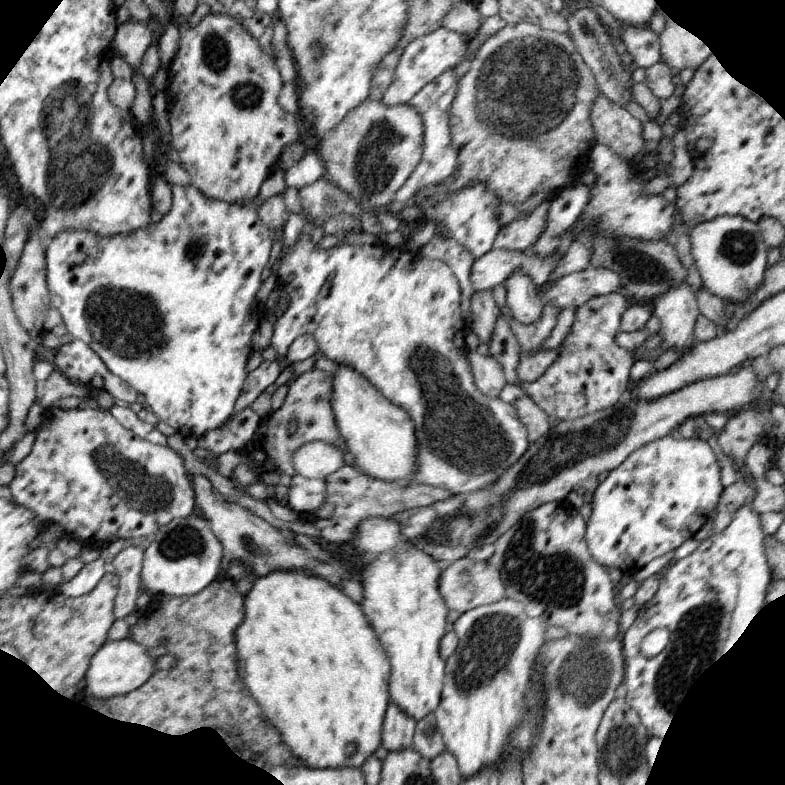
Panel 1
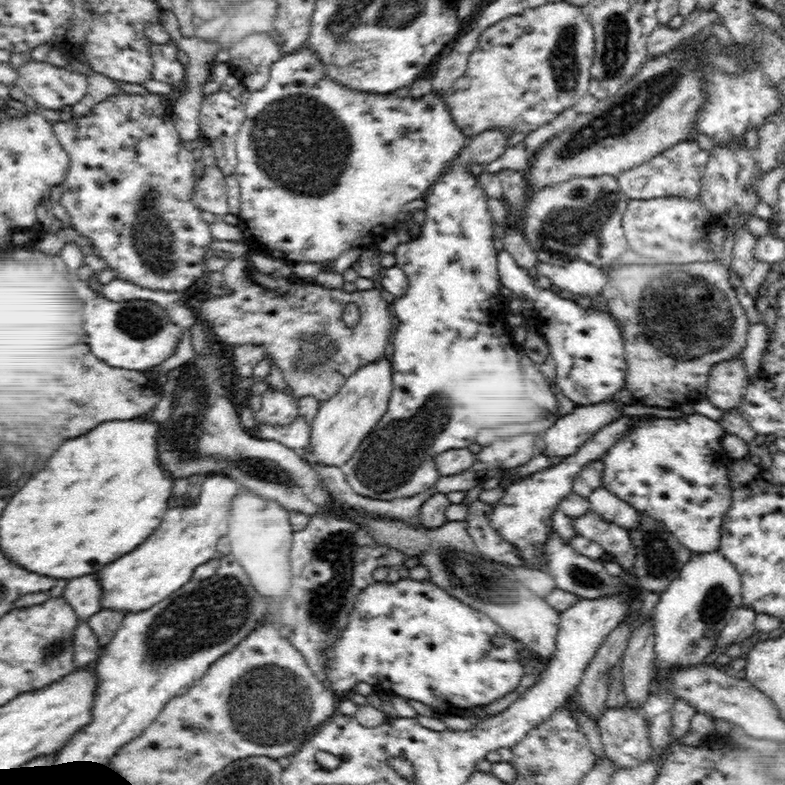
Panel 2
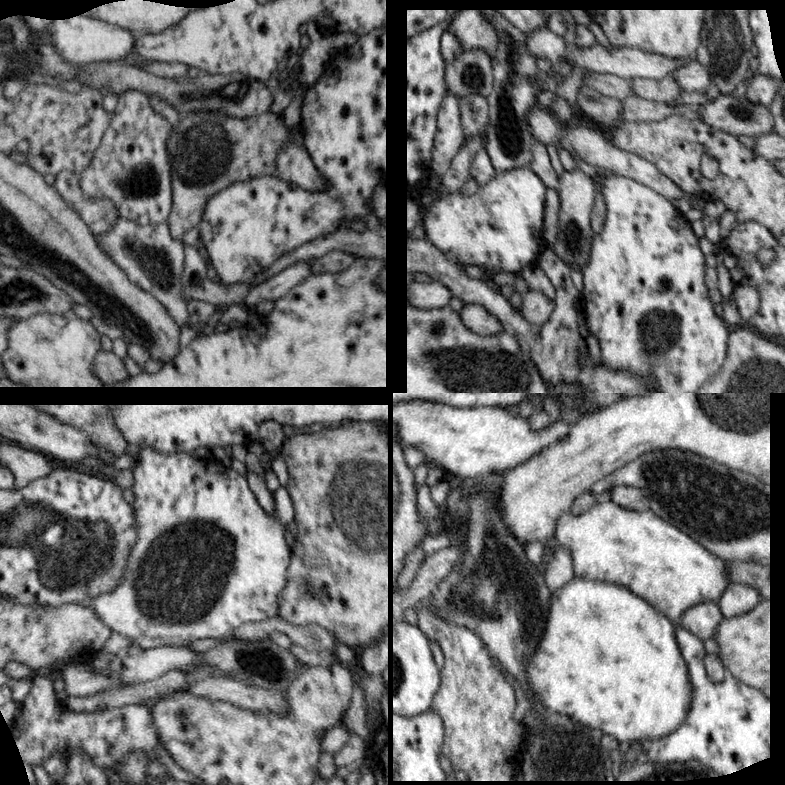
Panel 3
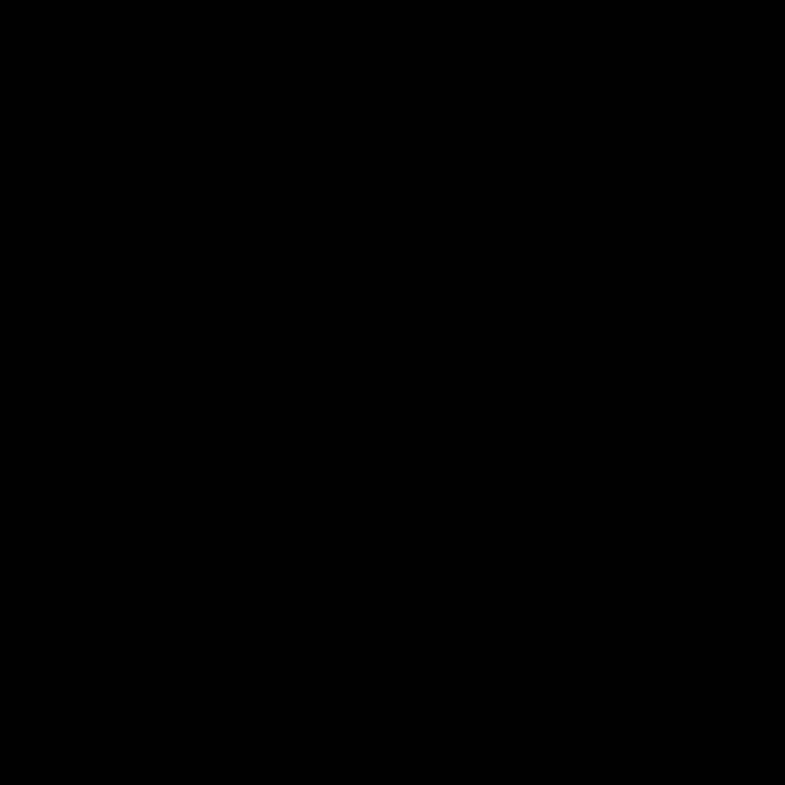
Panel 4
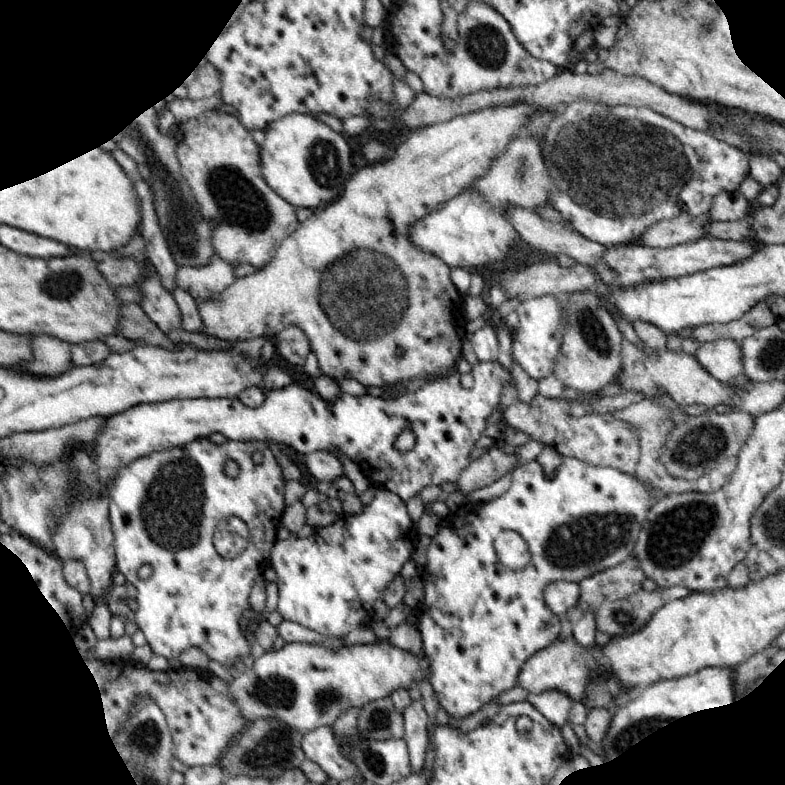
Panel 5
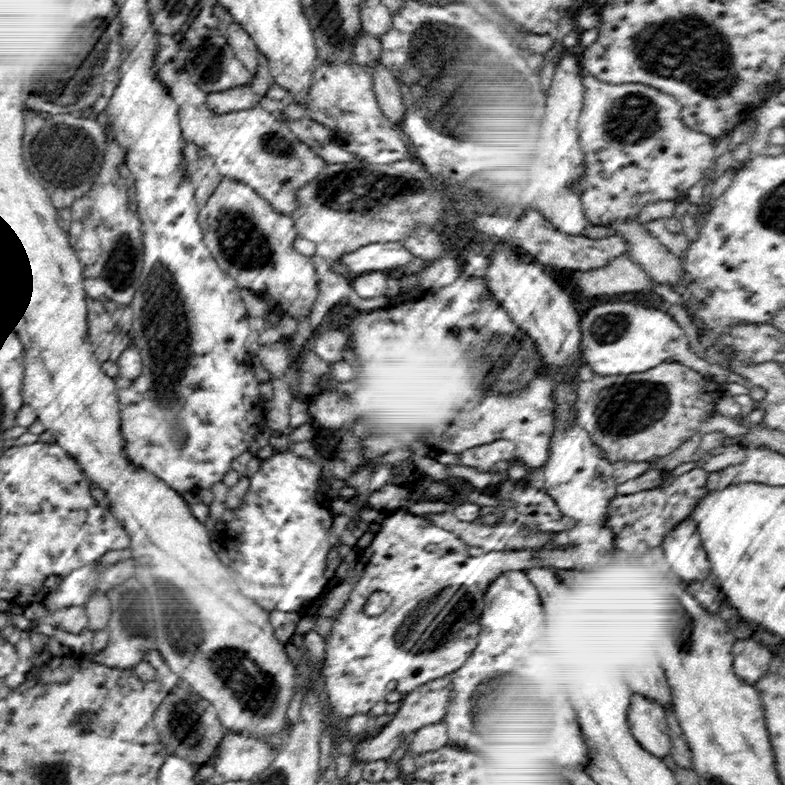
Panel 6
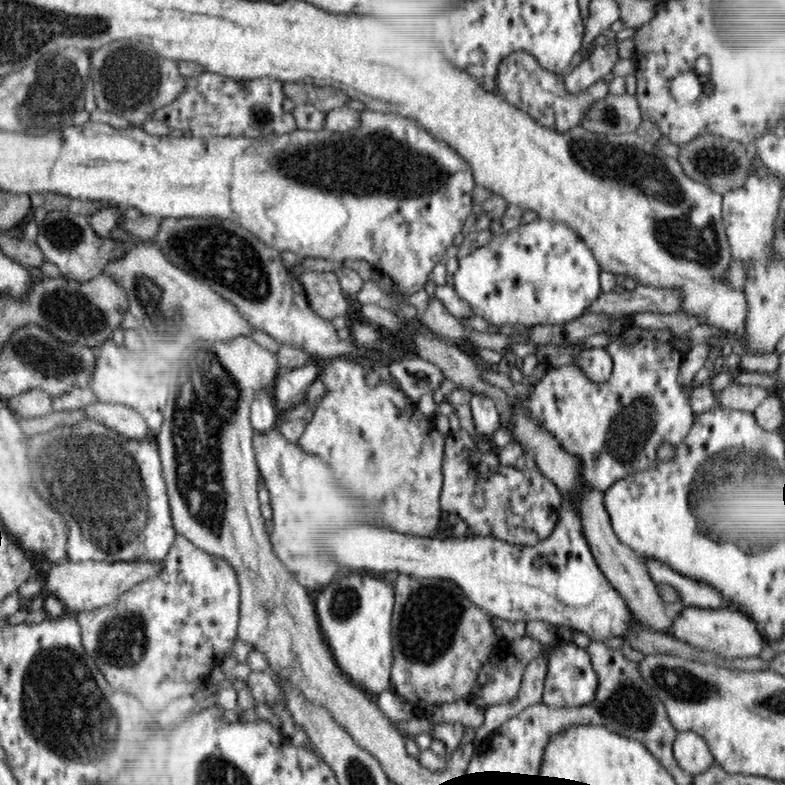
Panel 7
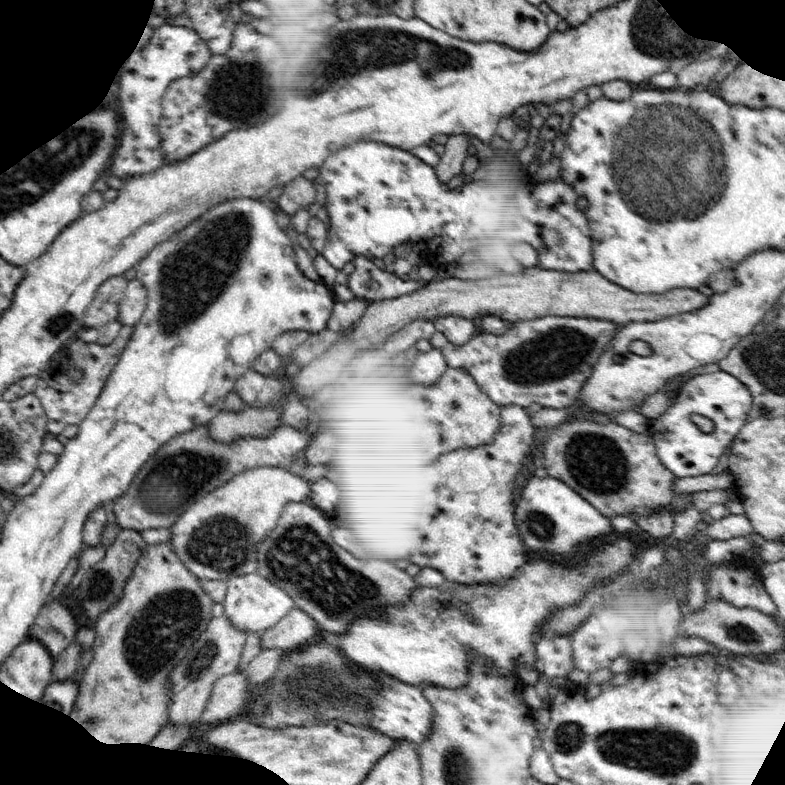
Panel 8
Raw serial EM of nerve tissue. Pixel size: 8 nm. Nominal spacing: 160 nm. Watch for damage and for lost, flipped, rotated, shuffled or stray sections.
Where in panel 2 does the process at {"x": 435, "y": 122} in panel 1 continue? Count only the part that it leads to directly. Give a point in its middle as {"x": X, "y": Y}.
{"x": 580, "y": 279}

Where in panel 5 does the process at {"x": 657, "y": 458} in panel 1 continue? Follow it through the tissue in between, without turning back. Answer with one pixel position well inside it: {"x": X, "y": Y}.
{"x": 163, "y": 507}

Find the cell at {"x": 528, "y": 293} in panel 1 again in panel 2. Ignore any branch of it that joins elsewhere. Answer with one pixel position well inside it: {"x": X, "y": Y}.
{"x": 573, "y": 430}

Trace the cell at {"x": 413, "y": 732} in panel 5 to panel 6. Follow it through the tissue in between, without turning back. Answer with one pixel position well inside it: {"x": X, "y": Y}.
{"x": 73, "y": 591}

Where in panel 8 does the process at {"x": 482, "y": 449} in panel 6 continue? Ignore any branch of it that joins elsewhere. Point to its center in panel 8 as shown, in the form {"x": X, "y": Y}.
{"x": 540, "y": 361}

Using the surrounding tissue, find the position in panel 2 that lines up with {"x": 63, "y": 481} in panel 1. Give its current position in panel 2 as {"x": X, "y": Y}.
{"x": 100, "y": 168}

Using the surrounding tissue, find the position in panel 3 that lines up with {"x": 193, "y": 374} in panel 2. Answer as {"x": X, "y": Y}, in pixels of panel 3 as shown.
{"x": 421, "y": 606}

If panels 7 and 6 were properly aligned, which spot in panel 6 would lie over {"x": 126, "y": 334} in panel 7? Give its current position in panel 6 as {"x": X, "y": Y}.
{"x": 320, "y": 121}

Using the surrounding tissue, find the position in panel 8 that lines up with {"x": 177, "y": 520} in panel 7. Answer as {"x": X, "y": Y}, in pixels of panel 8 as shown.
{"x": 381, "y": 645}

